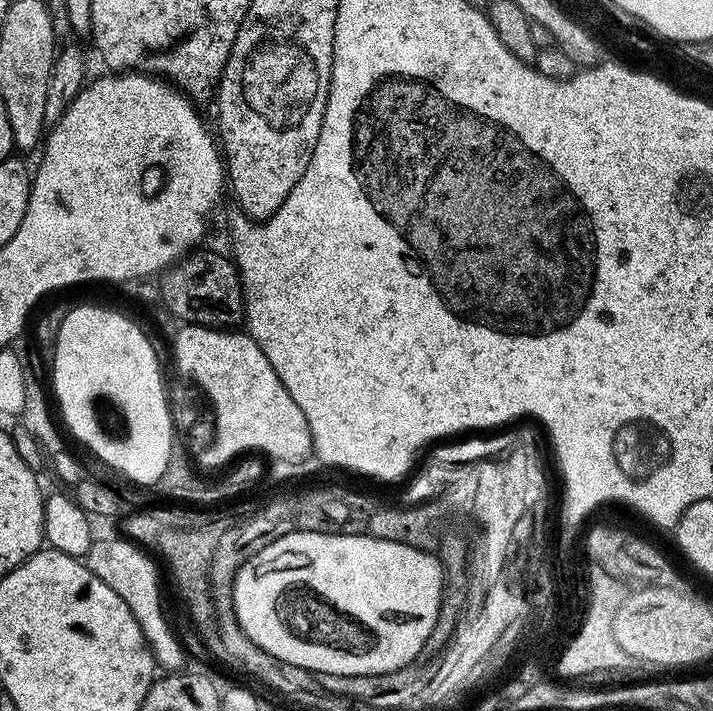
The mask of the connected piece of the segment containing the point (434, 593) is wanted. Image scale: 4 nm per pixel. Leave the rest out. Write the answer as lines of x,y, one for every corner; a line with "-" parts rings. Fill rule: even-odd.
291,532
278,538
261,552
254,552
238,570
233,583
233,608
236,611
237,622
253,643
266,654
272,655
282,662
292,666
304,667
306,671
323,674
333,678
336,675
378,675
405,668
421,655
425,644
429,643
440,614
440,602
444,597
445,567
431,551
414,546
406,546
389,540
379,540
367,534
359,536
339,536
333,532

